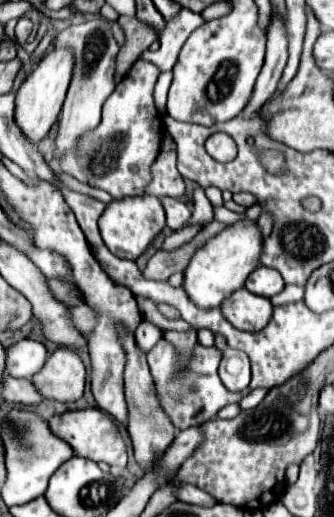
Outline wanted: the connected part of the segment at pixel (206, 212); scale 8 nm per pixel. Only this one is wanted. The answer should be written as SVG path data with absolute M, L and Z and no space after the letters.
M197 187L193 193L193 213L191 213L191 223L185 223L183 227L189 225L205 225L213 221L213 207L209 203L209 199L203 193L203 187Z

